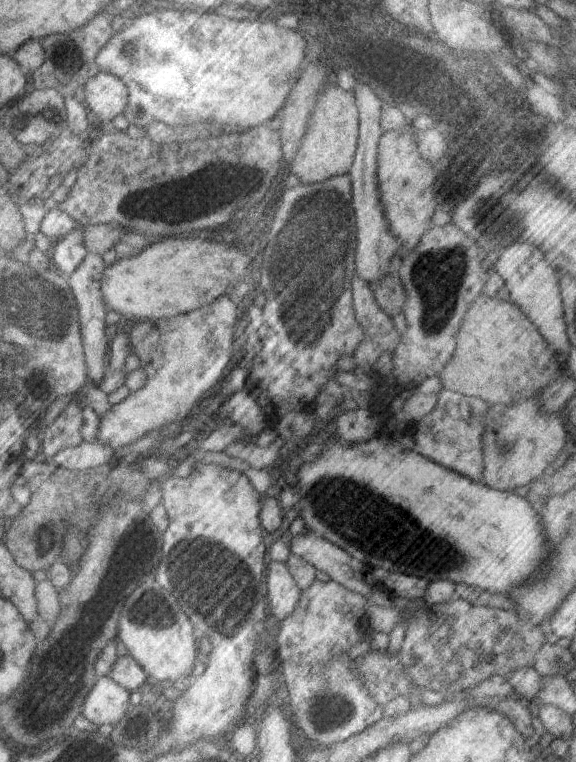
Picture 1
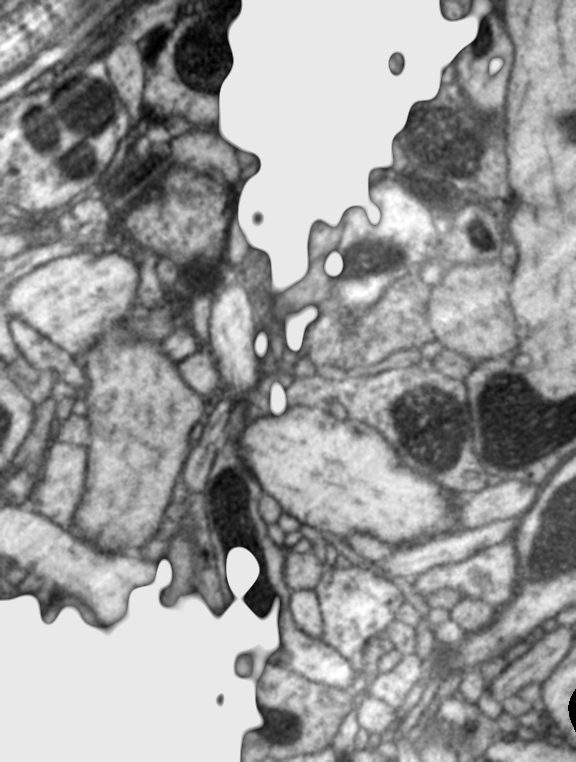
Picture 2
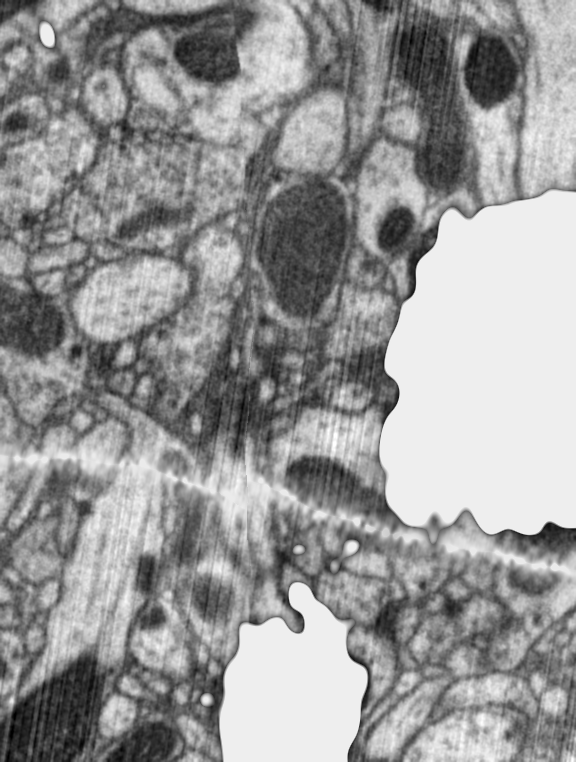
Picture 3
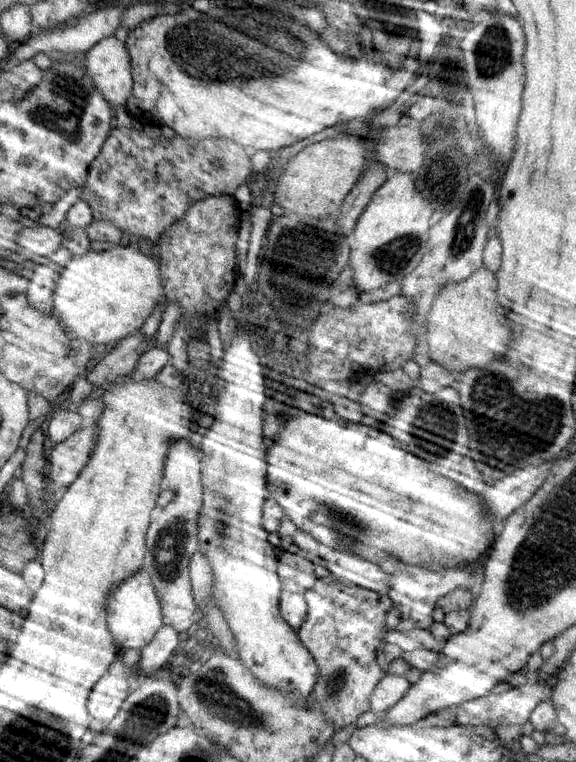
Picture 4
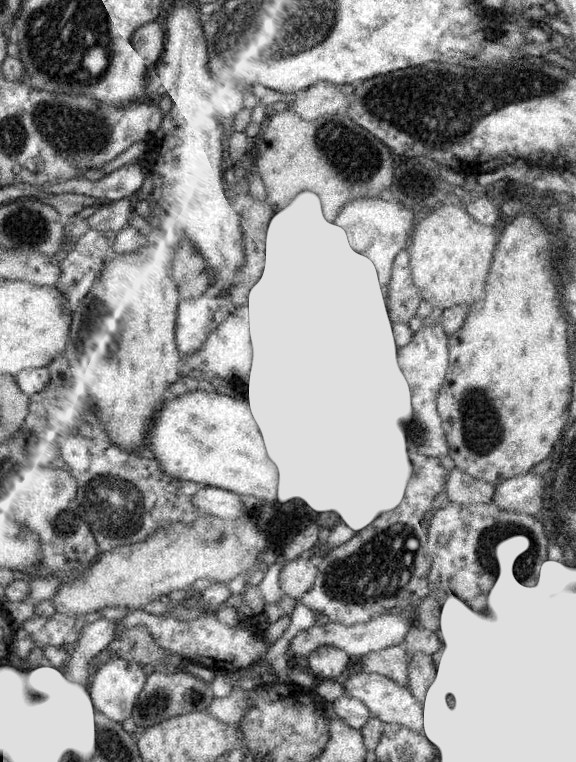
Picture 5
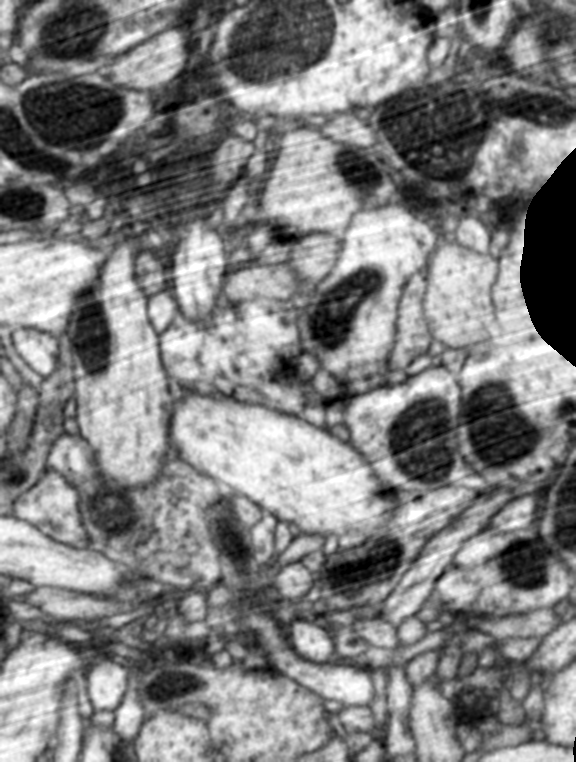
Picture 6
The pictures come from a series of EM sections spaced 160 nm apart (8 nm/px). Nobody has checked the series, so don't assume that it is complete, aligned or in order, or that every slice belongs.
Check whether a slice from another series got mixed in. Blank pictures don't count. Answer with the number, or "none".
none

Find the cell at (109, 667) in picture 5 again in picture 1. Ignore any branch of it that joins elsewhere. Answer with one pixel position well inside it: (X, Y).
(108, 702)

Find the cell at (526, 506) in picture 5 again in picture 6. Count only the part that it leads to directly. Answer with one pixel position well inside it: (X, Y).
(519, 514)

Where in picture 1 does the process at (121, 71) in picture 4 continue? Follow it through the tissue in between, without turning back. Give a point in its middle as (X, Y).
(106, 96)

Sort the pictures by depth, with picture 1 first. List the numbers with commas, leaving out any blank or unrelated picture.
1, 3, 4, 2, 6, 5

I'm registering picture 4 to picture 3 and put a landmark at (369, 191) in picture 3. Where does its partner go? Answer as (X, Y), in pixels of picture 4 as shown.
(378, 212)

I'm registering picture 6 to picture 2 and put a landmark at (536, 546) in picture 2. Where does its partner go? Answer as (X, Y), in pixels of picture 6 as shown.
(540, 540)

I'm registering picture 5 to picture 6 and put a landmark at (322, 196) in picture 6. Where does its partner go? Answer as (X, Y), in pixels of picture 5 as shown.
(317, 179)

